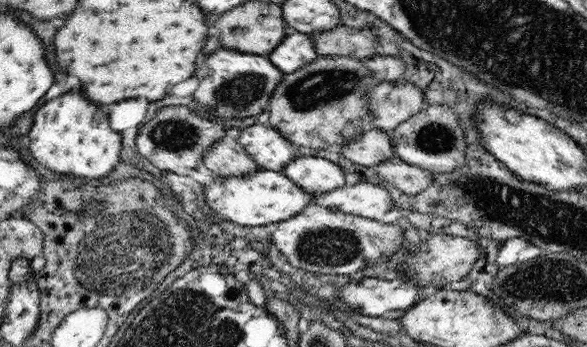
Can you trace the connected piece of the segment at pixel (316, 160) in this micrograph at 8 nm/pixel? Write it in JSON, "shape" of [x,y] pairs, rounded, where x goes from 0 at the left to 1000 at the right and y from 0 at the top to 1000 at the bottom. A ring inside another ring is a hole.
{"shape":[[[543,450],[504,452],[487,476],[482,499],[537,571],[583,539],[589,507],[581,478]]]}

